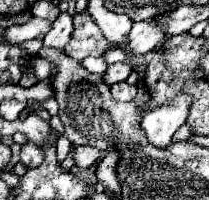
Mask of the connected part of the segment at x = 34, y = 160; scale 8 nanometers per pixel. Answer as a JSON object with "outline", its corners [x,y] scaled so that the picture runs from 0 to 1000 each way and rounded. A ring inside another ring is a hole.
{"outline":[[[129,715],[129,725],[110,725],[100,735],[100,815],[110,825],[129,825],[129,835],[177,835],[177,825],[196,825],[196,805],[206,805],[206,765],[196,765],[196,735],[187,725],[158,725],[158,715]]]}

